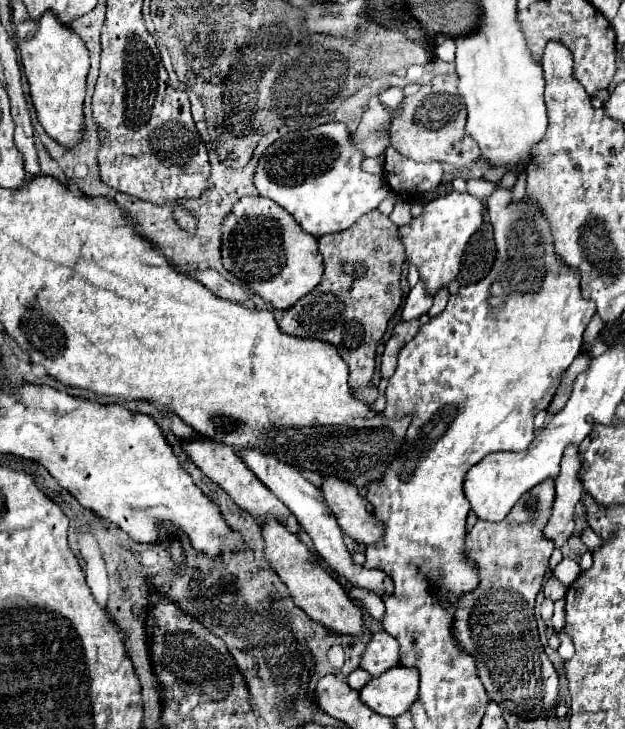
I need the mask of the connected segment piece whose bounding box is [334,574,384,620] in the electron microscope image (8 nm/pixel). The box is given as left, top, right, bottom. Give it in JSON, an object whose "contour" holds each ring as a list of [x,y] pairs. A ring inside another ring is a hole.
{"contour":[[[334,574],[334,578],[342,584],[342,588],[346,590],[346,594],[348,594],[352,600],[356,600],[358,604],[362,604],[362,606],[370,612],[370,616],[372,616],[372,618],[382,620],[384,604],[382,604],[382,598],[380,598],[378,594],[374,594],[374,592],[366,592],[366,590],[362,590],[362,588],[354,586],[350,580],[346,580],[346,578],[344,578],[344,576],[340,576],[340,574]]]}

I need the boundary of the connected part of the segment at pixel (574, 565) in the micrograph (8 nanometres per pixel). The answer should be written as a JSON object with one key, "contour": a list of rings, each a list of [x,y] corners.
{"contour":[[[564,558],[554,570],[552,570],[552,576],[554,578],[558,578],[562,584],[566,584],[566,586],[570,586],[576,578],[578,578],[578,574],[580,574],[580,566],[578,566],[578,562],[574,562],[574,560],[570,560],[570,558]]]}

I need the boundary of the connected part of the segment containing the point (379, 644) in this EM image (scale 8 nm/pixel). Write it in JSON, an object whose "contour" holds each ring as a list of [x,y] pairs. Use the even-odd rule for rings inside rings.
{"contour":[[[388,632],[372,634],[364,654],[360,656],[360,668],[364,668],[370,676],[380,676],[388,668],[398,664],[398,640],[394,640]]]}

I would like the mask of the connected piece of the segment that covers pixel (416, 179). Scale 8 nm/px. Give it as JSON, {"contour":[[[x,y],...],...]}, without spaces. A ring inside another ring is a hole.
{"contour":[[[386,148],[384,176],[396,194],[418,196],[426,190],[434,190],[442,182],[442,164],[414,162],[394,148]]]}

